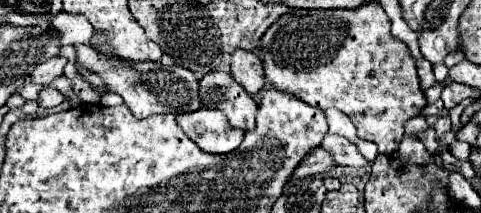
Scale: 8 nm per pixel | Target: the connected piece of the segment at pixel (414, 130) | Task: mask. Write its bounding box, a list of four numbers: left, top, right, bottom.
[404,116,428,136]

